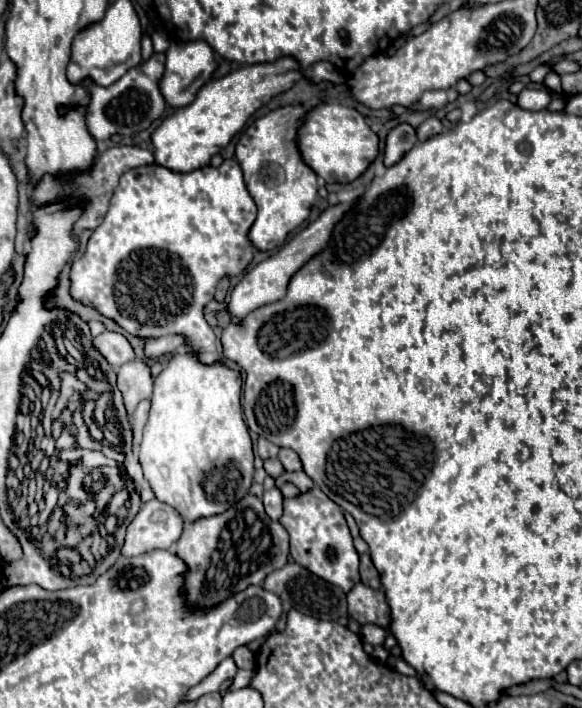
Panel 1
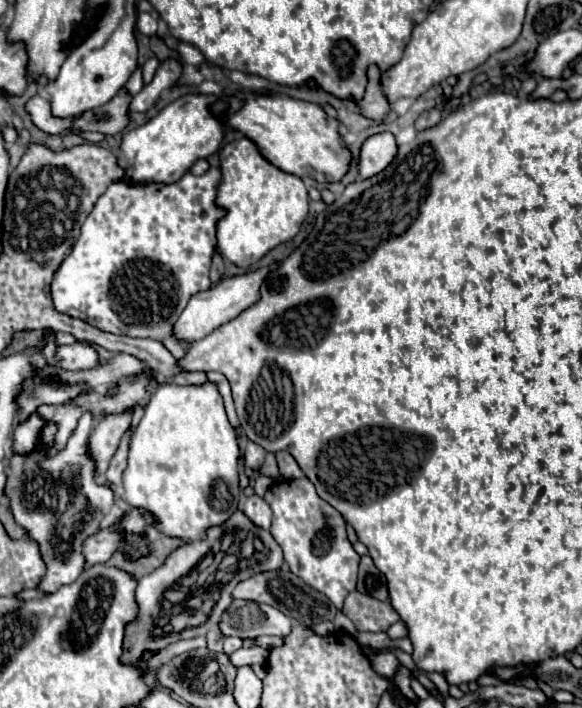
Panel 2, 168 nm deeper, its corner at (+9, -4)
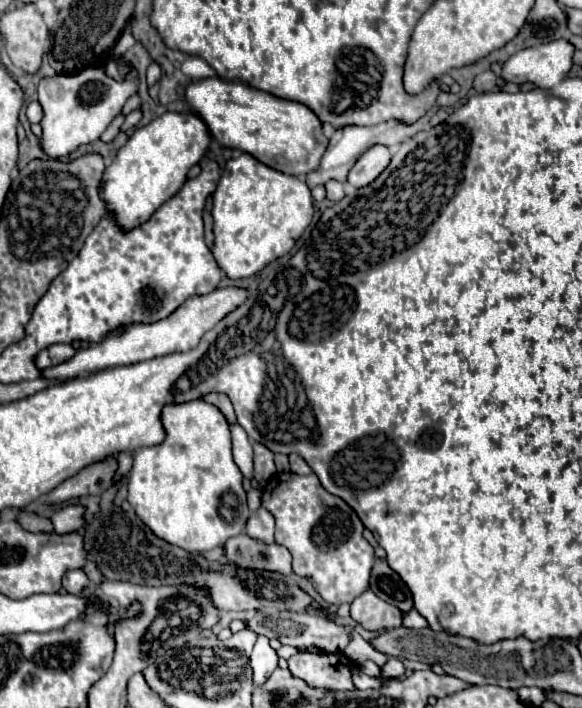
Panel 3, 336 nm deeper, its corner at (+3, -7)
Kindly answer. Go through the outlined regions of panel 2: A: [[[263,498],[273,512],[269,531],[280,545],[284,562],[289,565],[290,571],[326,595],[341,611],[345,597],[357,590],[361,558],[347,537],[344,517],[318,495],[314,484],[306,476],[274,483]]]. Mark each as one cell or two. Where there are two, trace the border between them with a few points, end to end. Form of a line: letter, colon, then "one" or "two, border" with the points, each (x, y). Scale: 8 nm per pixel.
A: one

